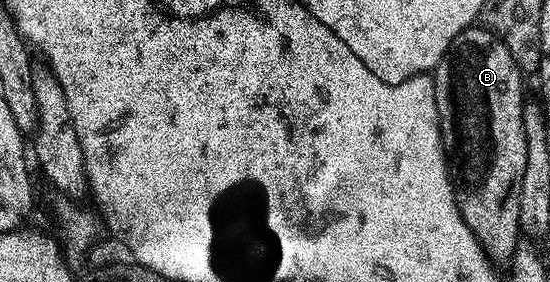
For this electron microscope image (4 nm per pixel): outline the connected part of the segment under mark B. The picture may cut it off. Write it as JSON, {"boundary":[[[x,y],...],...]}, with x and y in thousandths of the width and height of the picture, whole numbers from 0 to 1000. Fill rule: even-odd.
{"boundary":[[[856,96],[836,110],[804,199],[804,220],[785,248],[796,447],[804,468],[804,532],[811,543],[815,596],[824,628],[825,702],[844,791],[865,833],[876,887],[893,929],[925,929],[945,879],[945,649],[953,635],[953,574],[960,521],[949,418],[951,248],[931,209],[924,167],[896,103]]]}

